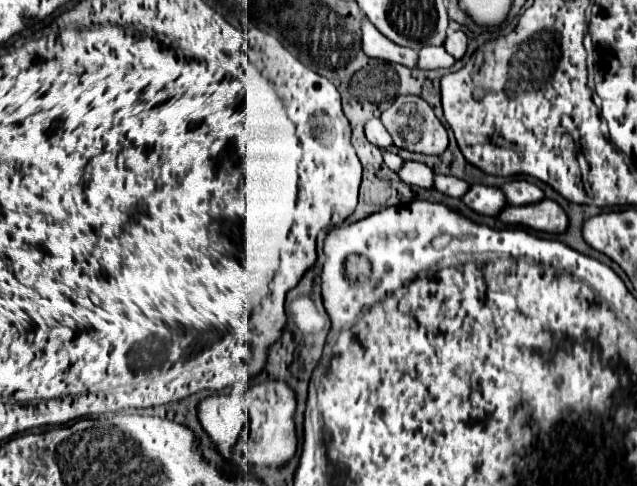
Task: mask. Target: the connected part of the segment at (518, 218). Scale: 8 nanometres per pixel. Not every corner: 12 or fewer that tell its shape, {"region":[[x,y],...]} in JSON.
{"region":[[554,200],[506,206],[498,218],[550,234],[568,228]]}

